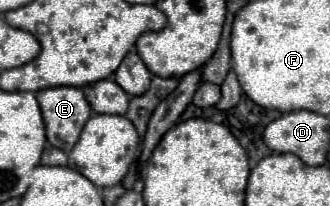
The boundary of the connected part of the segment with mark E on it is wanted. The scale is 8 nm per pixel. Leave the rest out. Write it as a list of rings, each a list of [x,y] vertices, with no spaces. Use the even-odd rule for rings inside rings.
[[[55,86],[39,90],[35,96],[43,112],[49,144],[69,154],[79,140],[81,128],[91,116],[89,102],[81,88]]]

